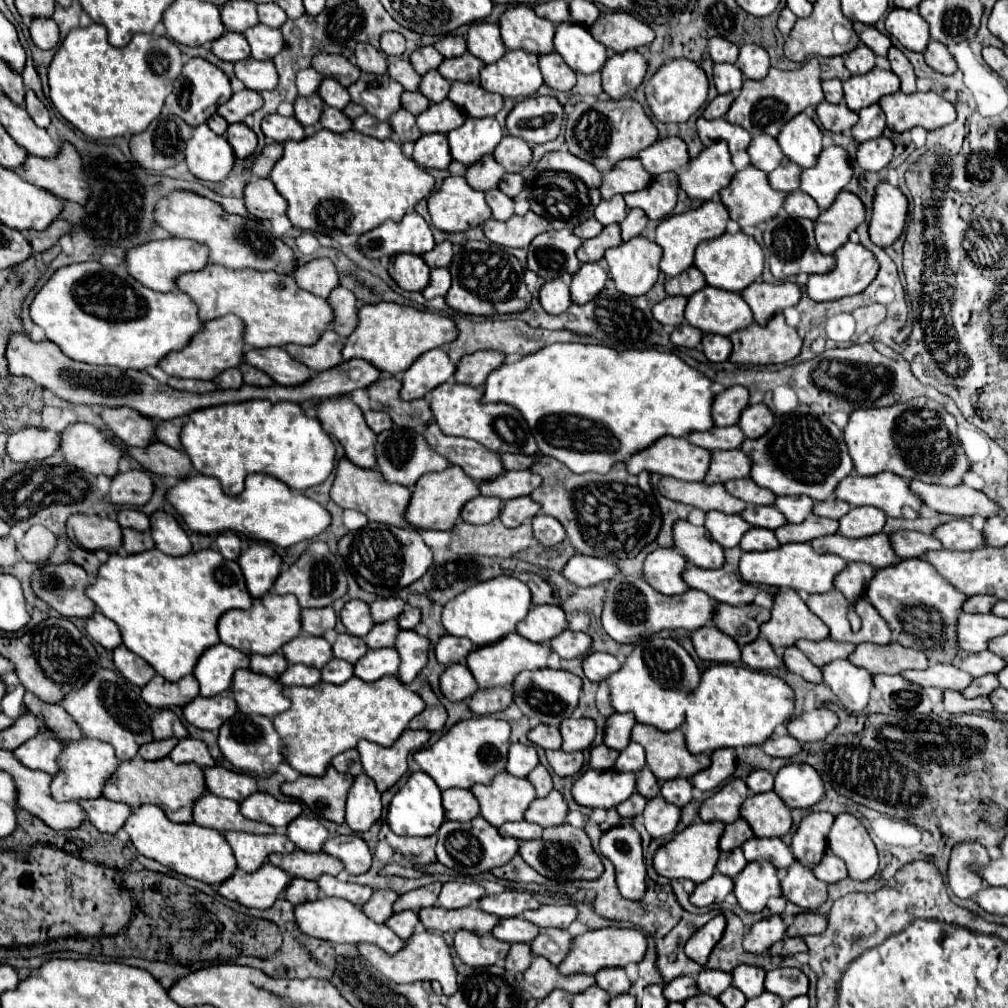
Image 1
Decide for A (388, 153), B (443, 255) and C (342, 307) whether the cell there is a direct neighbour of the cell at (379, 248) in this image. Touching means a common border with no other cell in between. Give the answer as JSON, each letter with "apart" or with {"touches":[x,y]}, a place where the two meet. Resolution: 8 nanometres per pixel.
{"A":{"touches":[385,222]},"B":{"touches":[429,250]},"C":"apart"}

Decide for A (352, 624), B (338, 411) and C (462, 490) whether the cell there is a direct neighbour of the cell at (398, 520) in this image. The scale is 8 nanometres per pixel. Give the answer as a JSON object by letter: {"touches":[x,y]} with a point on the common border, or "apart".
{"A":"apart","B":{"touches":[359,466]},"C":{"touches":[405,512]}}

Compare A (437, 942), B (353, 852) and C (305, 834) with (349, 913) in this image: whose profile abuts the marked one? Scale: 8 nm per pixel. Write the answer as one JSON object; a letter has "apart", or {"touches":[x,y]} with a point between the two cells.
{"A":{"touches":[382,948]},"B":"apart","C":"apart"}

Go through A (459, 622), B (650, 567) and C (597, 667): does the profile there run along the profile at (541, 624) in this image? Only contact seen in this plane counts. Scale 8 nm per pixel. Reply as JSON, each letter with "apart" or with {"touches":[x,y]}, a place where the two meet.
{"A":{"touches":[523,618]},"B":"apart","C":"apart"}

